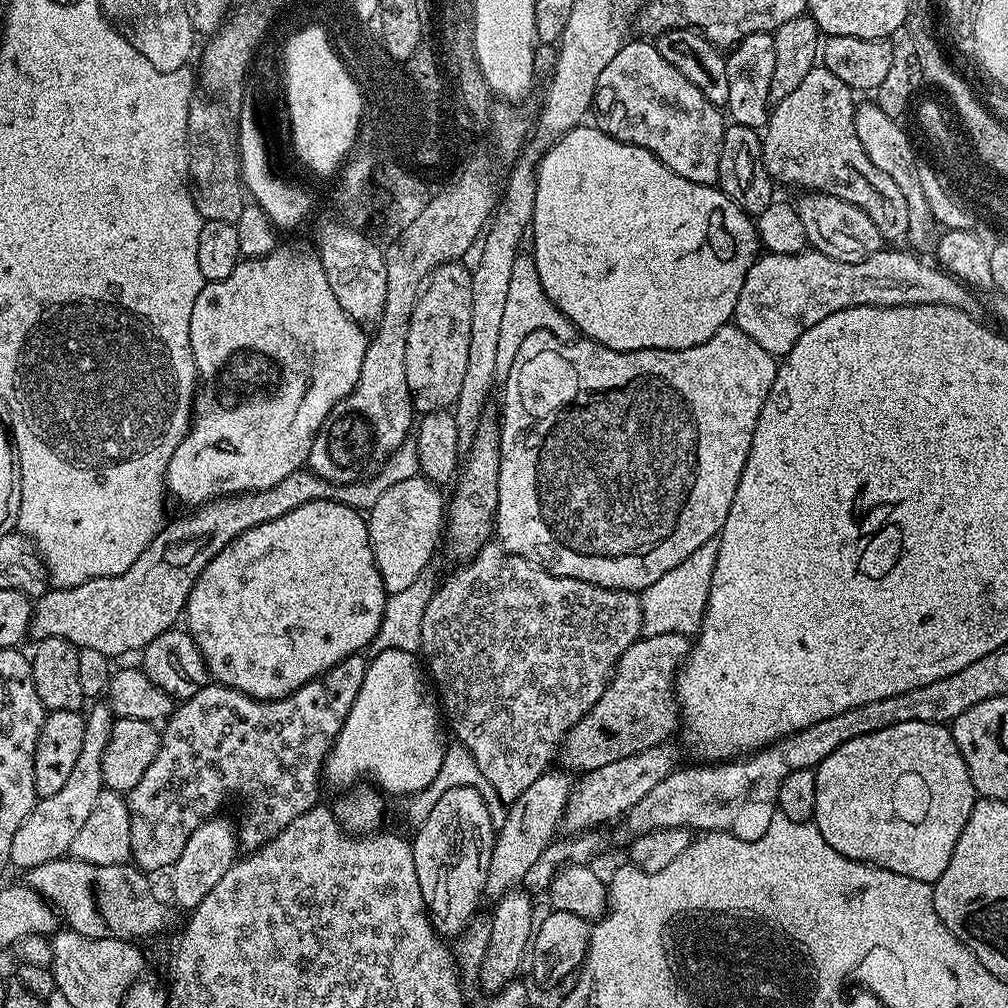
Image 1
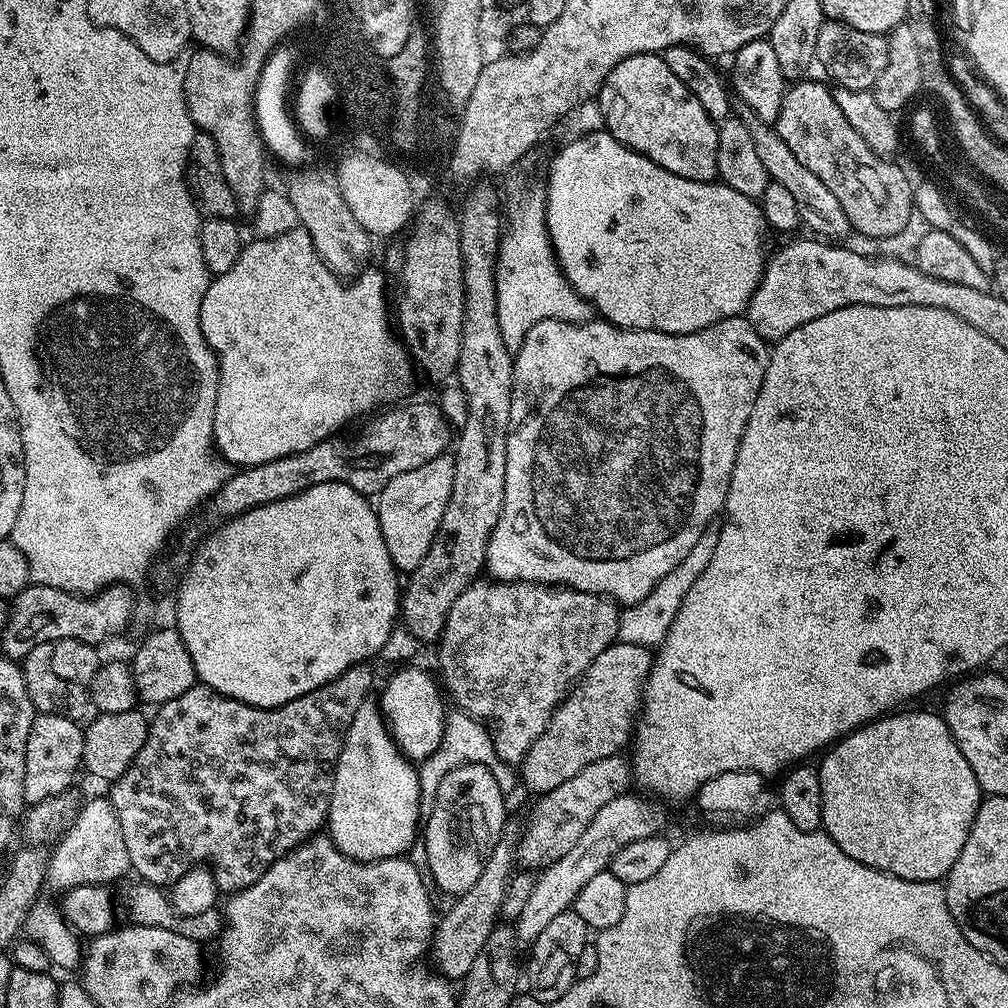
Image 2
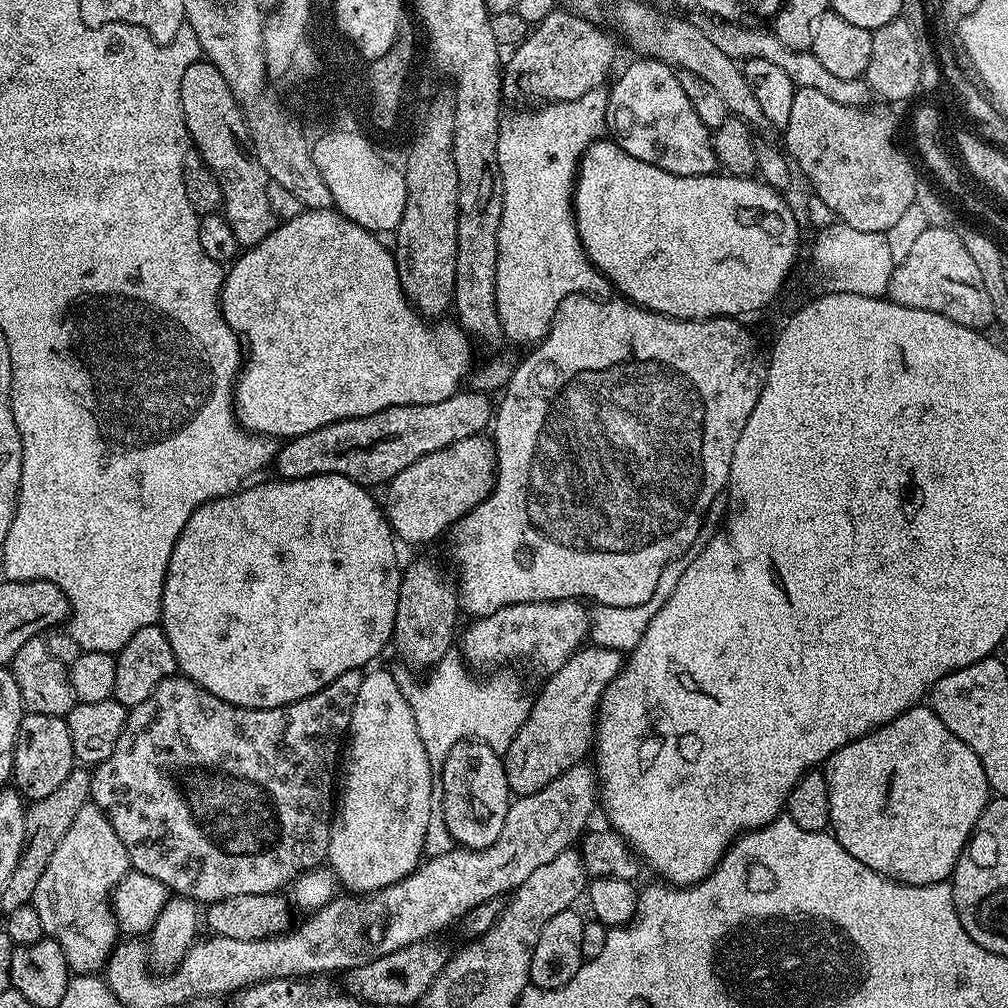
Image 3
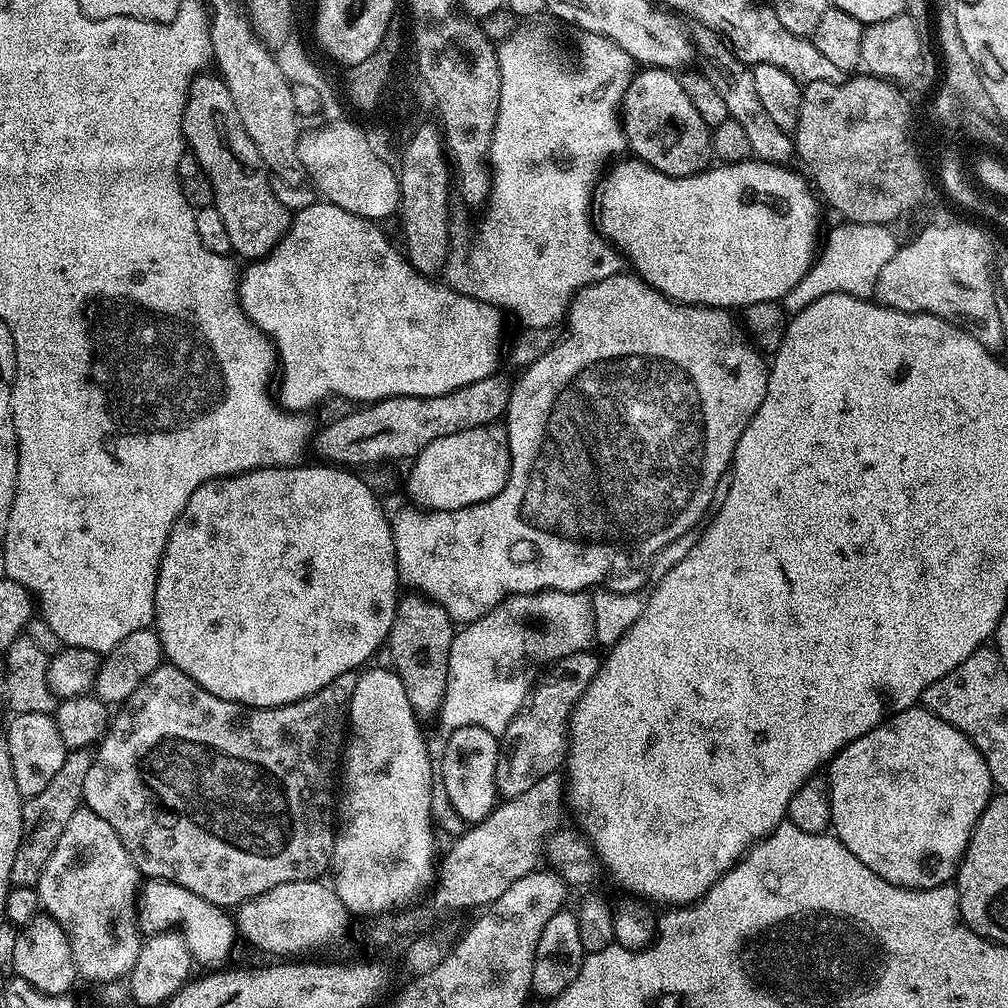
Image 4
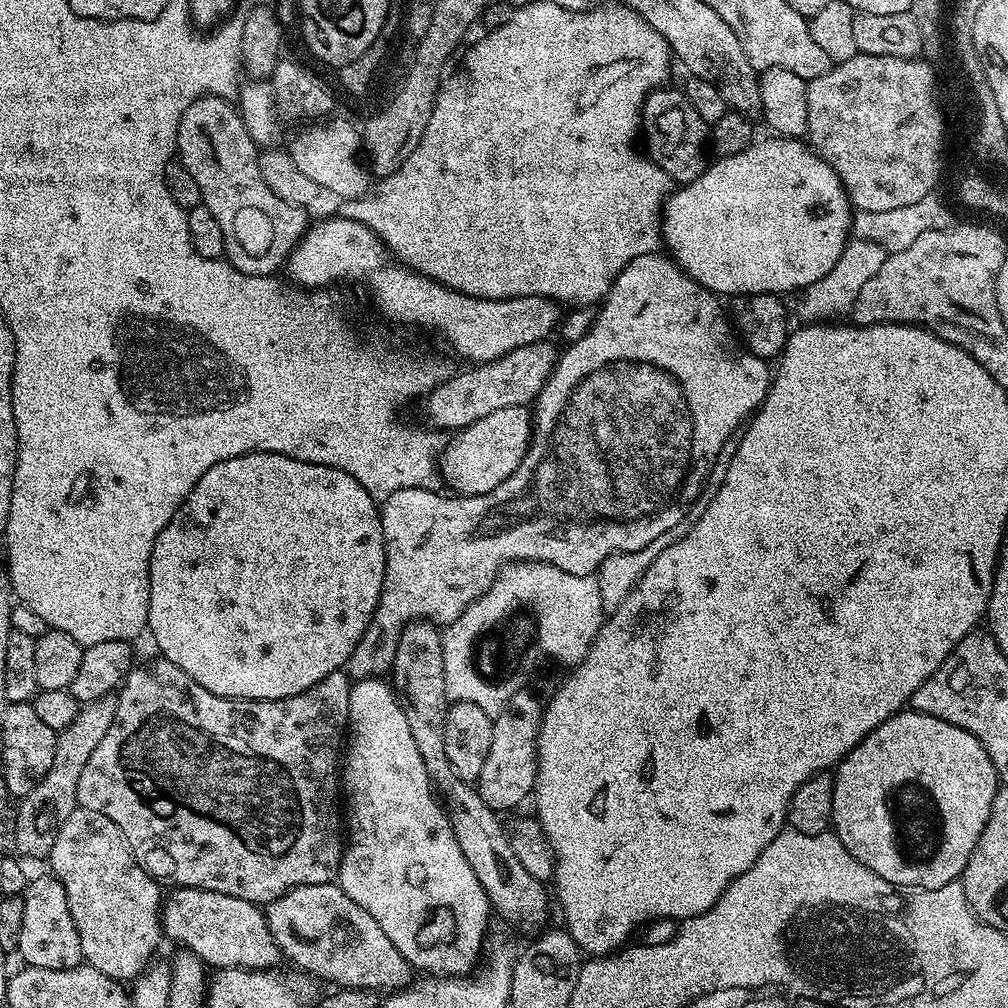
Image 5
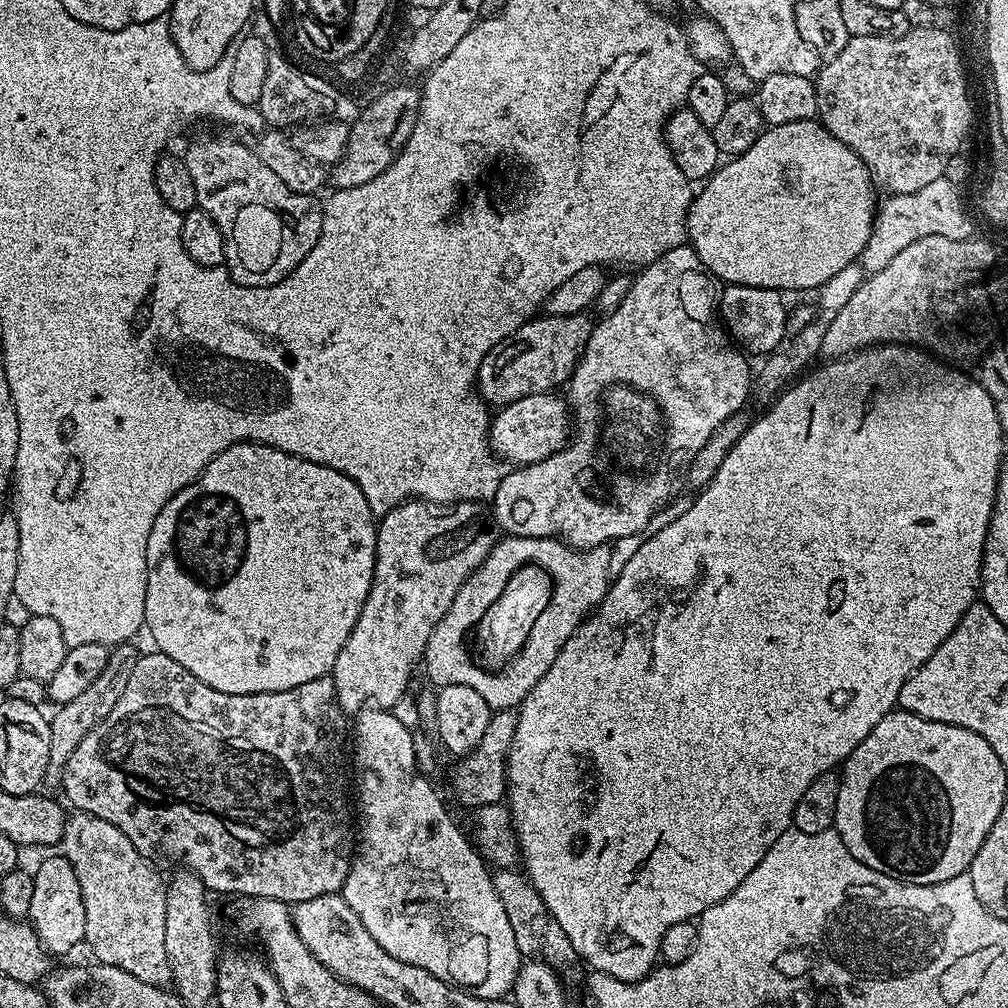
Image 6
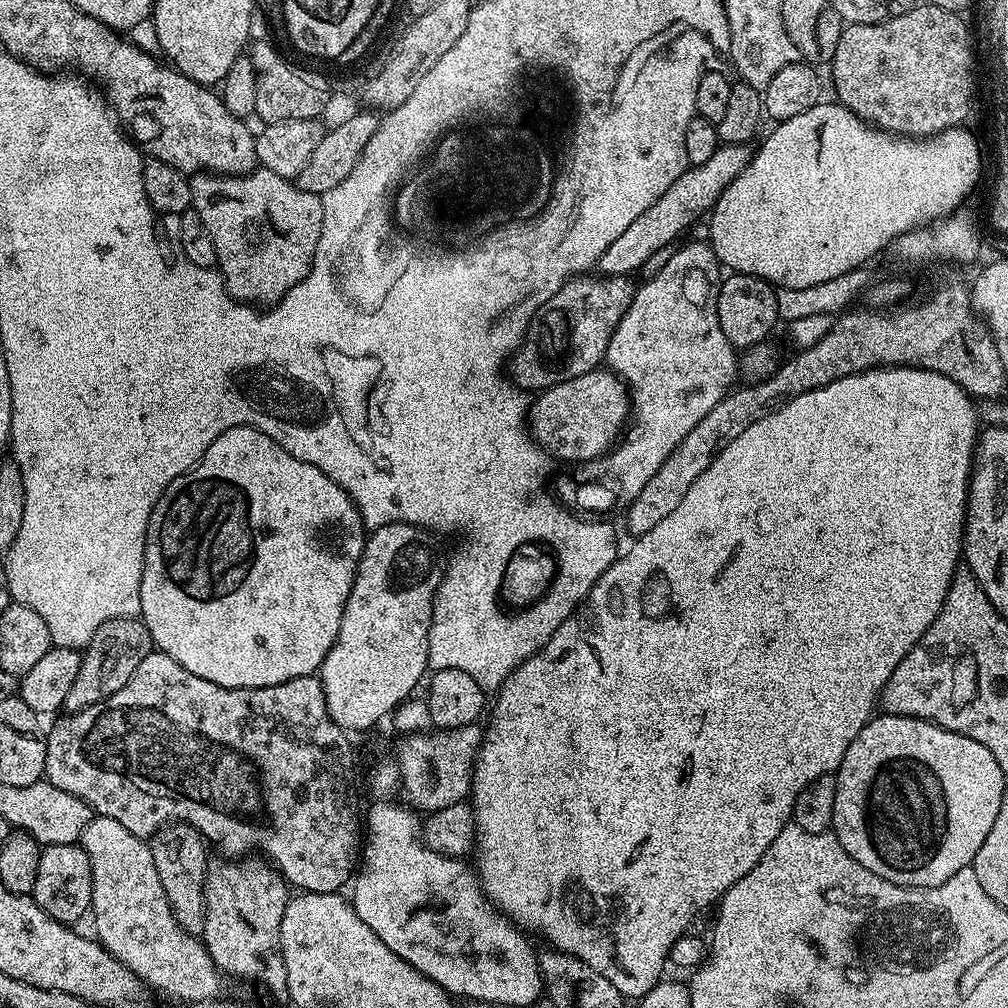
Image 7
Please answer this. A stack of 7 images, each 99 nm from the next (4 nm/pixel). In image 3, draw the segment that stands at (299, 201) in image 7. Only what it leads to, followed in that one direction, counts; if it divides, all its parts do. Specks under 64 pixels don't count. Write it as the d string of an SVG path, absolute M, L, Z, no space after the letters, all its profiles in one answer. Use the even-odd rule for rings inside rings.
M201 58L188 67L186 74L182 74L180 97L188 139L222 186L222 214L230 222L234 238L238 238L241 246L262 242L278 227L278 217L270 206L268 175L252 151L248 121L244 119L244 112L230 86L226 86L226 78L222 78L220 71L209 64L207 59Z

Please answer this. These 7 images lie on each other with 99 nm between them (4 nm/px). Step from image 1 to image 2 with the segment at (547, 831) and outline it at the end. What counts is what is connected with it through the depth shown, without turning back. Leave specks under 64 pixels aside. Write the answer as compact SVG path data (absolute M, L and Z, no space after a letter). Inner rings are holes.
M512 830L505 831L502 839L494 846L490 858L485 862L478 882L474 882L474 886L470 886L470 890L459 893L457 900L460 901L441 920L439 917L438 923L435 925L430 945L430 960L433 960L431 963L434 965L435 971L449 982L463 981L474 966L474 958L478 958L478 950L482 950L482 946L486 946L486 938L490 938L490 934L498 927L498 921L501 919L502 898L506 898L508 882L514 875L512 864L514 865L514 845L517 840L518 836L515 831L513 833Z

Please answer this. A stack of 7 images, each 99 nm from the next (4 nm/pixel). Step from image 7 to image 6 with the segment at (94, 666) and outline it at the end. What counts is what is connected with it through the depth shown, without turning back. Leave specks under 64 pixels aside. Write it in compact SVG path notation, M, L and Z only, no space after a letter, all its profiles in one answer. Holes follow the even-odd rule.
M127 642L113 647L108 653L106 670L102 670L102 674L98 674L98 678L94 678L94 682L90 682L90 686L86 686L86 690L82 690L82 694L74 698L74 702L59 705L55 709L56 713L51 713L48 722L50 726L50 762L48 763L47 779L49 781L61 779L70 754L78 750L78 742L82 742L82 738L86 738L86 734L94 730L94 726L98 726L98 722L102 722L106 714L110 714L110 710L114 710L118 698L122 698L122 690L126 690L126 682L130 682L130 674L138 659L136 646L135 643Z

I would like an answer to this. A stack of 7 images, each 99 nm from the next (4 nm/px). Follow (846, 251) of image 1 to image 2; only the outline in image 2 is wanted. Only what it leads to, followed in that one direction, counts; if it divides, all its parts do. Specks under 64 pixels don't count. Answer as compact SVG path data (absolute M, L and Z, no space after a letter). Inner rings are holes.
M740 104L738 108L738 118L750 130L750 138L754 138L758 158L762 161L762 166L766 166L769 181L776 181L786 186L790 190L791 197L797 202L800 223L804 228L813 228L815 235L820 238L840 238L847 237L850 232L850 225L846 218L846 210L842 210L842 202L826 190L826 186L815 174L810 174L794 154L790 154L790 146L782 142L782 138L771 124L764 124L752 113L750 106Z

